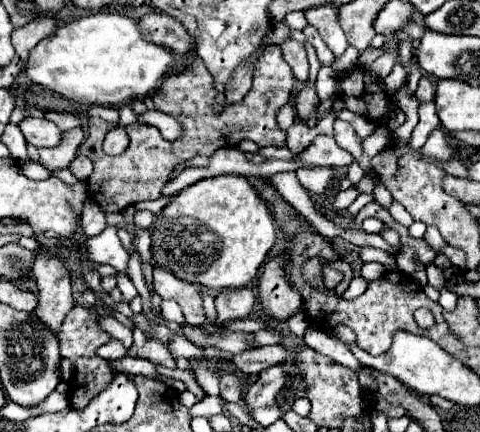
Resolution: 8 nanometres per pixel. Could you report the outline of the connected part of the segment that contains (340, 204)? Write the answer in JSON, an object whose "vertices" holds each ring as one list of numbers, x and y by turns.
{"vertices":[[351,187,349,191,341,191,341,193,337,193,337,195,335,195,335,201,331,203,331,211,337,213,337,215,341,215,341,213,343,213,343,211,357,199,357,195,359,195,359,193,357,193,355,187]]}

